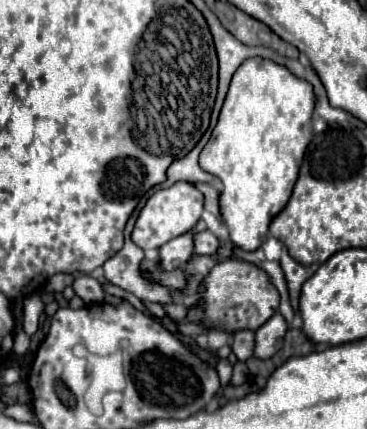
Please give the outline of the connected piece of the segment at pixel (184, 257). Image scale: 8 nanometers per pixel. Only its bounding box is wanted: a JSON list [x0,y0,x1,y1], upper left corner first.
[159,232,193,272]

